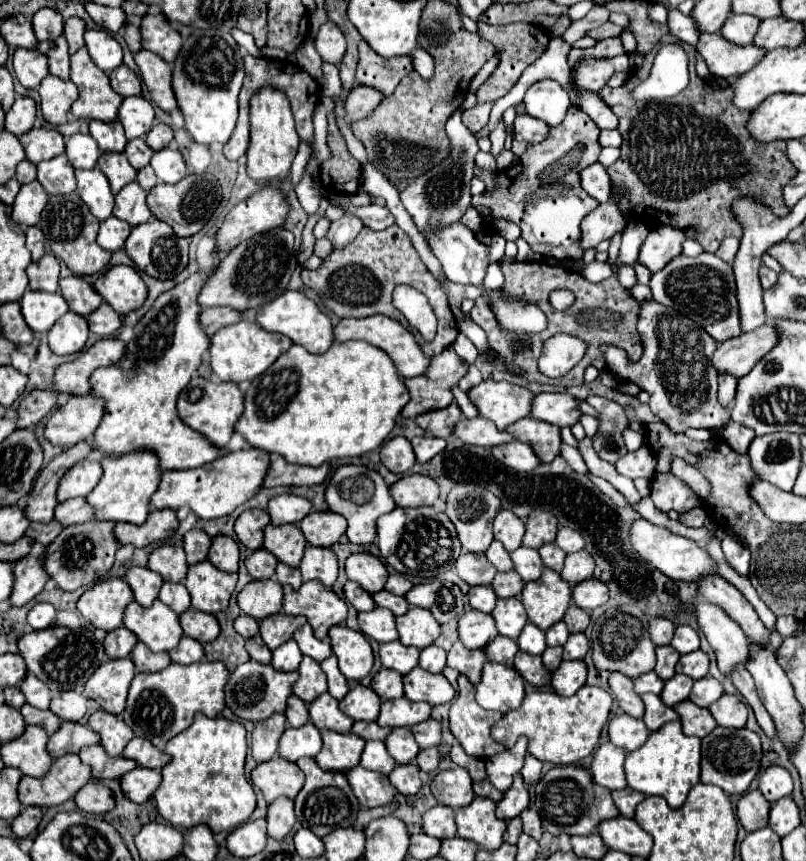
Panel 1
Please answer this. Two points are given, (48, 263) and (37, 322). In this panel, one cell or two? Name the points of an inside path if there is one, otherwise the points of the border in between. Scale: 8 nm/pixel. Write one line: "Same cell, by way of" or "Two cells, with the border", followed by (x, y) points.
Two cells, with the border (28, 288), (32, 290), (46, 291), (51, 293), (60, 292)

